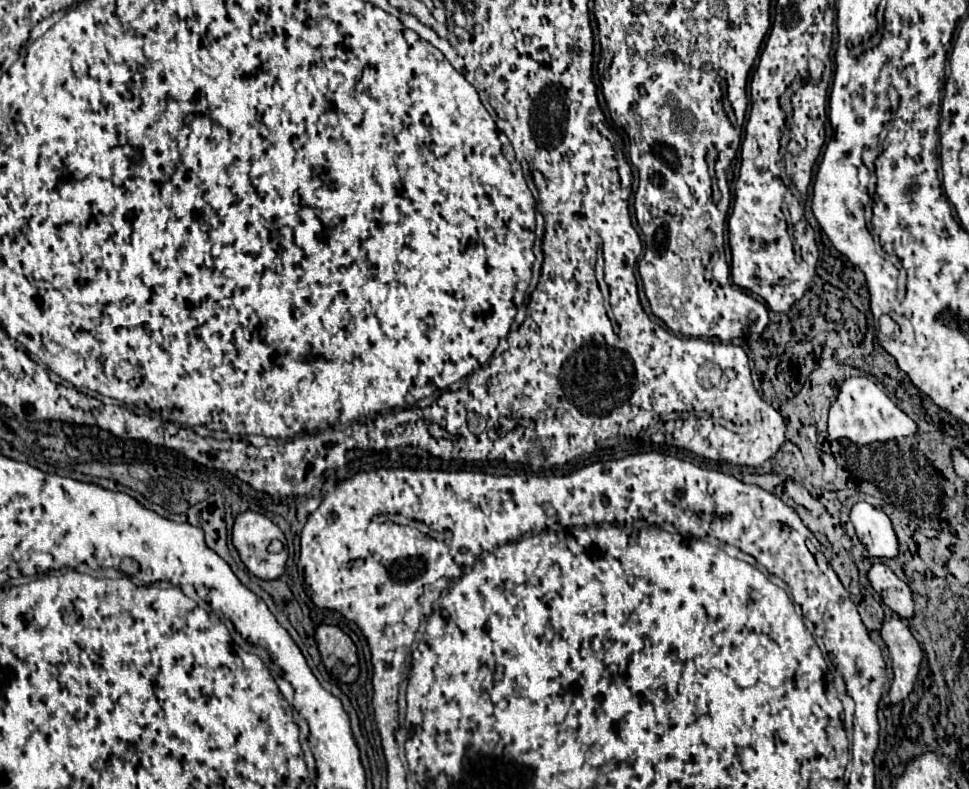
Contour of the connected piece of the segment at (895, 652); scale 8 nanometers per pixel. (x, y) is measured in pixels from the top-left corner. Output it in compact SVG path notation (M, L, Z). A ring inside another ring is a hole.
M887 619L883 623L881 635L893 659L894 681L888 695L891 703L895 705L907 699L913 691L923 659L923 649L913 637L907 621L903 619Z

